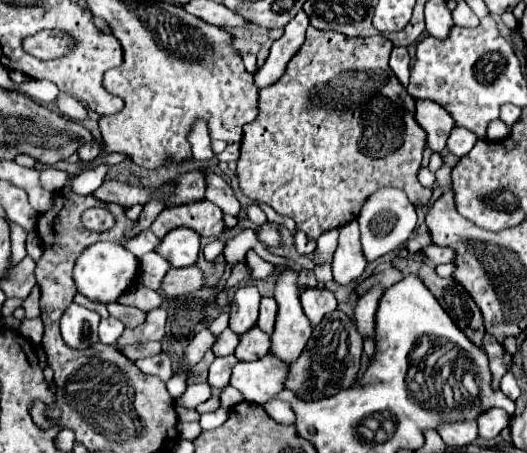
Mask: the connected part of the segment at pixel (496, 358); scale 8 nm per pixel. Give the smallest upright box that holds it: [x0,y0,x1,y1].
[483,334,511,390]

